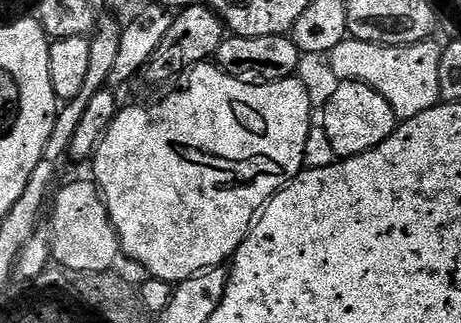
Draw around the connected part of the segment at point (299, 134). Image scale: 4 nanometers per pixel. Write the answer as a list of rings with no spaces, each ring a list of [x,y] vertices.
[[[204,63],[191,66],[182,81],[183,86],[180,89],[175,89],[168,97],[161,98],[155,106],[131,105],[128,109],[127,106],[120,108],[109,131],[101,139],[93,154],[93,162],[95,161],[93,180],[99,186],[103,201],[107,204],[111,222],[119,236],[120,250],[126,256],[128,253],[141,268],[148,269],[146,272],[150,276],[172,283],[189,279],[206,269],[220,268],[224,263],[230,262],[247,237],[263,206],[270,201],[274,193],[284,189],[298,173],[303,172],[305,139],[309,139],[309,131],[313,127],[309,91],[300,83],[297,76],[287,77],[284,81],[252,83],[247,79],[232,77],[230,73],[214,63]]]

